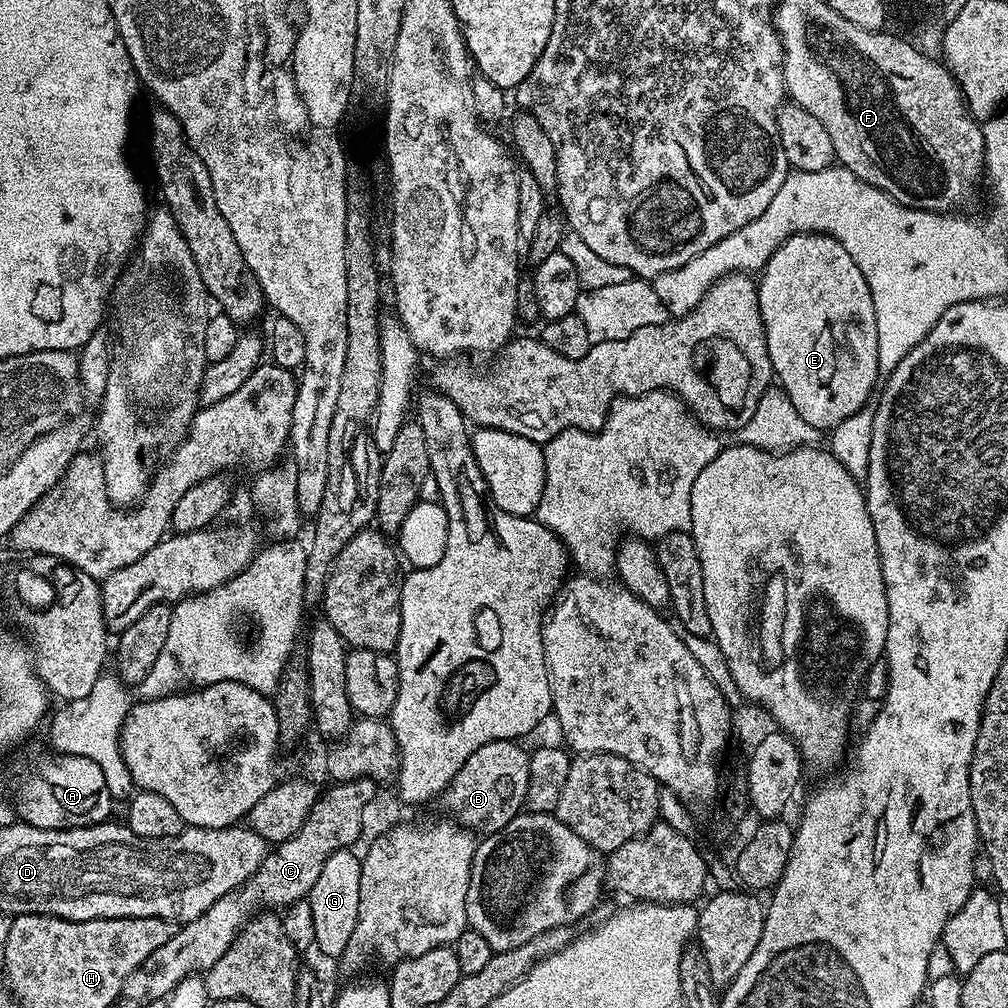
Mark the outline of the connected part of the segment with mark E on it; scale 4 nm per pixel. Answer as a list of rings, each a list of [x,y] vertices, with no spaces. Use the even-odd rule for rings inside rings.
[[[800,232],[774,250],[758,279],[764,341],[779,387],[790,398],[794,410],[798,410],[810,426],[821,430],[836,428],[869,403],[868,399],[872,391],[874,396],[882,376],[878,366],[878,322],[874,318],[874,298],[870,298],[870,286],[866,286],[862,270],[858,270],[854,258],[846,254],[846,246],[834,238],[819,232]]]

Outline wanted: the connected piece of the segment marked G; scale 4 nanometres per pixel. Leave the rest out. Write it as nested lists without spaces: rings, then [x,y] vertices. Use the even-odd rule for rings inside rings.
[[[353,849],[335,851],[326,860],[321,874],[311,888],[307,899],[314,917],[315,949],[332,960],[339,959],[357,925],[359,891],[361,889],[361,859]]]

